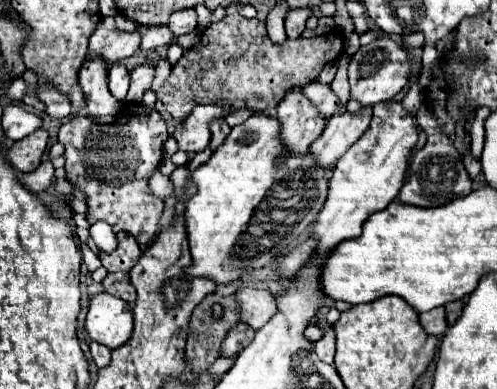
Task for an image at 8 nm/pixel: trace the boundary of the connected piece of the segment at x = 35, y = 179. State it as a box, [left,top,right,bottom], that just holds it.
[16,159,54,193]

